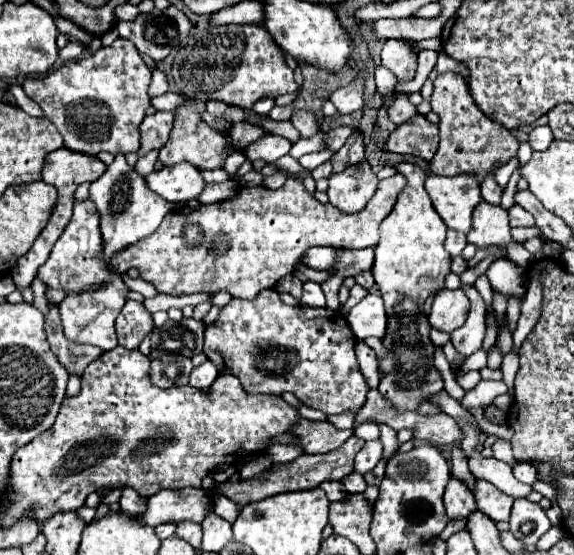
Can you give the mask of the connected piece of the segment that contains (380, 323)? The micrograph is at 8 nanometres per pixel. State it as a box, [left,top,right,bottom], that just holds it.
[348,293,388,341]

